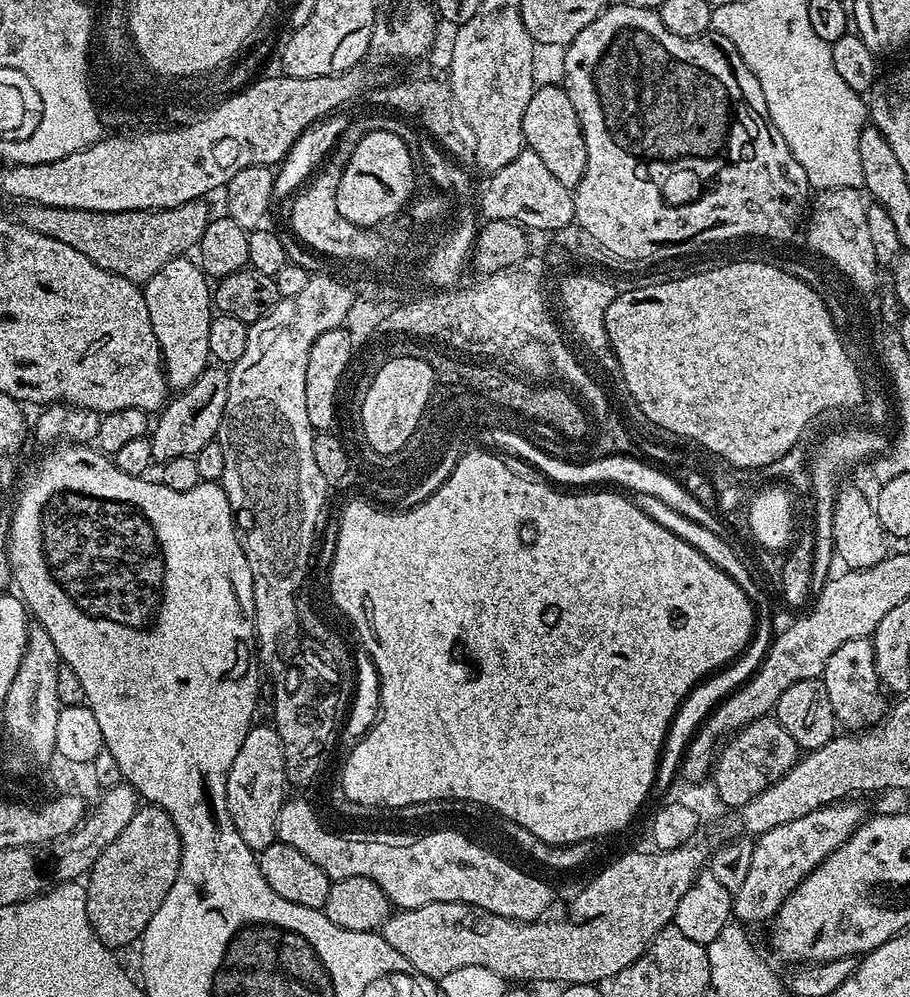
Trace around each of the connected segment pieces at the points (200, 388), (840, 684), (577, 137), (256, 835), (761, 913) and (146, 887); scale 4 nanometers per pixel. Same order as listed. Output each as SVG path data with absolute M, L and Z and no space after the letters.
M209 366L202 374L198 374L198 378L189 388L173 395L165 403L150 428L152 458L157 465L170 462L170 458L196 456L198 450L206 446L206 442L216 439L222 426L222 414L226 410L227 389L227 371L220 366Z
M859 636L845 642L830 654L823 677L826 694L830 694L830 706L834 706L837 725L844 730L864 730L884 719L890 704L884 701L885 689L874 662L871 639Z
M559 83L543 84L532 89L530 102L526 102L526 114L522 114L524 143L534 150L534 154L538 154L538 158L542 158L546 170L550 170L550 174L554 174L562 186L575 190L586 170L586 142L582 126L563 87Z
M257 723L246 734L246 742L242 742L242 750L238 750L238 758L234 758L234 766L230 766L230 774L226 778L226 806L238 834L242 834L242 842L250 846L252 851L259 854L262 849L277 843L276 827L278 814L286 801L284 788L288 784L288 774L284 767L284 747L282 738L275 727Z
M837 802L764 832L752 846L750 871L732 898L732 914L745 926L771 921L782 902L866 819L860 802Z
M145 803L137 807L126 830L102 850L86 877L90 926L107 948L121 950L139 941L150 918L154 918L154 910L158 910L166 894L170 894L170 886L174 886L174 878L178 878L181 858L180 835L170 814L157 804Z

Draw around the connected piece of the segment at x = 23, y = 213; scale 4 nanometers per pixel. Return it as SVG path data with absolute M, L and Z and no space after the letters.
M199 199L173 208L99 212L20 202L15 205L14 219L17 224L26 226L26 230L34 230L34 234L46 234L46 238L54 238L54 242L62 242L86 254L86 258L102 266L102 270L118 274L131 284L143 286L154 274L158 274L158 270L162 270L162 266L166 266L166 262L191 253L191 248L193 251L199 245L210 219L204 203L203 199Z

